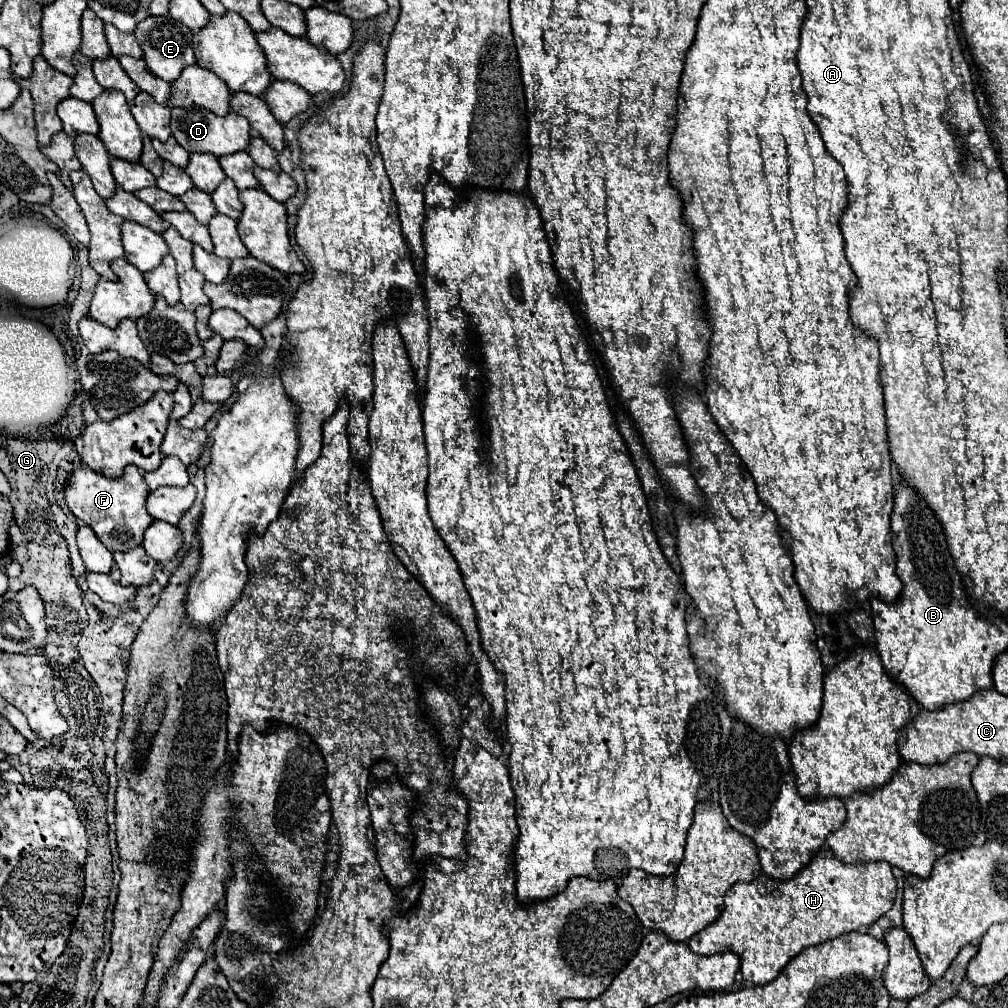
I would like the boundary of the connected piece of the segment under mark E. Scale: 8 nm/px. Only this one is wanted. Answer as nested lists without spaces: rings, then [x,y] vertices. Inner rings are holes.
[[[148,16],[136,26],[134,36],[144,50],[144,60],[148,64],[148,70],[166,82],[172,82],[174,78],[178,78],[186,66],[196,64],[194,50],[192,50],[192,38],[194,38],[192,30],[172,20],[170,16]]]

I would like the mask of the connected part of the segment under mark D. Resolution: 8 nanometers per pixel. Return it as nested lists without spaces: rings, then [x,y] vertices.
[[[198,106],[172,108],[172,136],[190,154],[194,152],[208,152],[214,156],[234,154],[248,148],[250,122],[244,116],[238,116],[236,112],[230,112],[228,116],[216,116],[214,112],[198,108]]]

